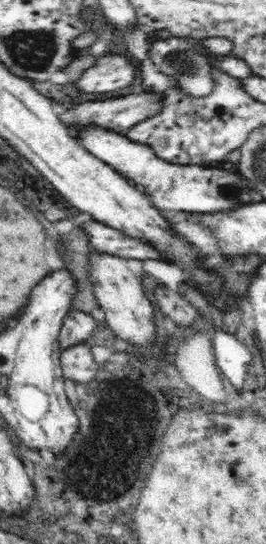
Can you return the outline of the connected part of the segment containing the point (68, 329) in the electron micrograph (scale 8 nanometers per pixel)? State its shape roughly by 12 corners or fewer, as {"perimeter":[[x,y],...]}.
{"perimeter":[[72,308],[59,332],[60,349],[86,342],[96,320]]}

